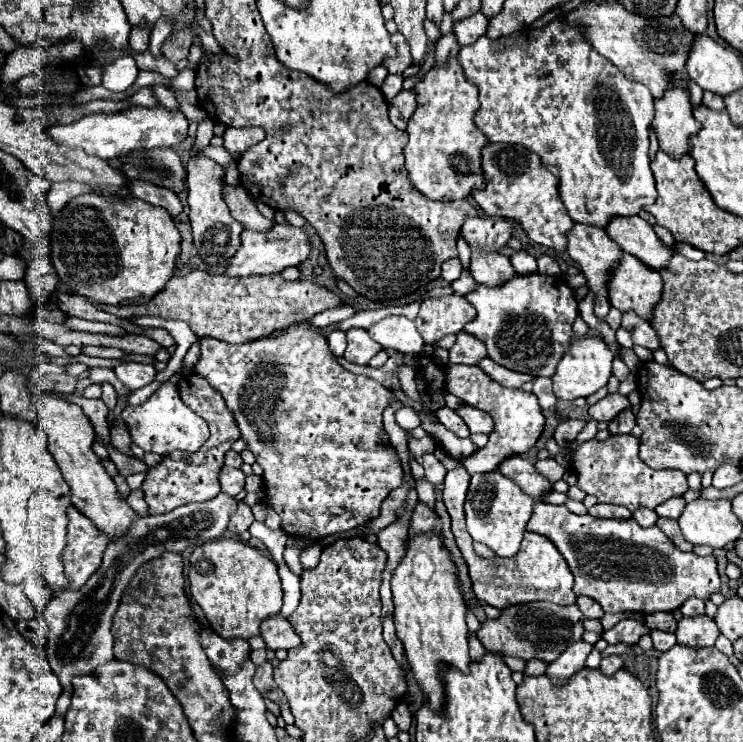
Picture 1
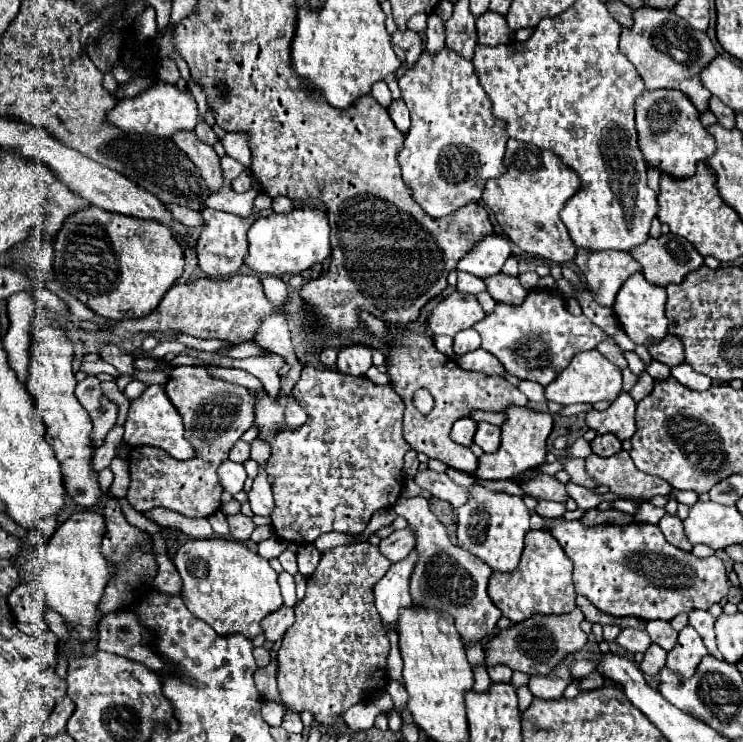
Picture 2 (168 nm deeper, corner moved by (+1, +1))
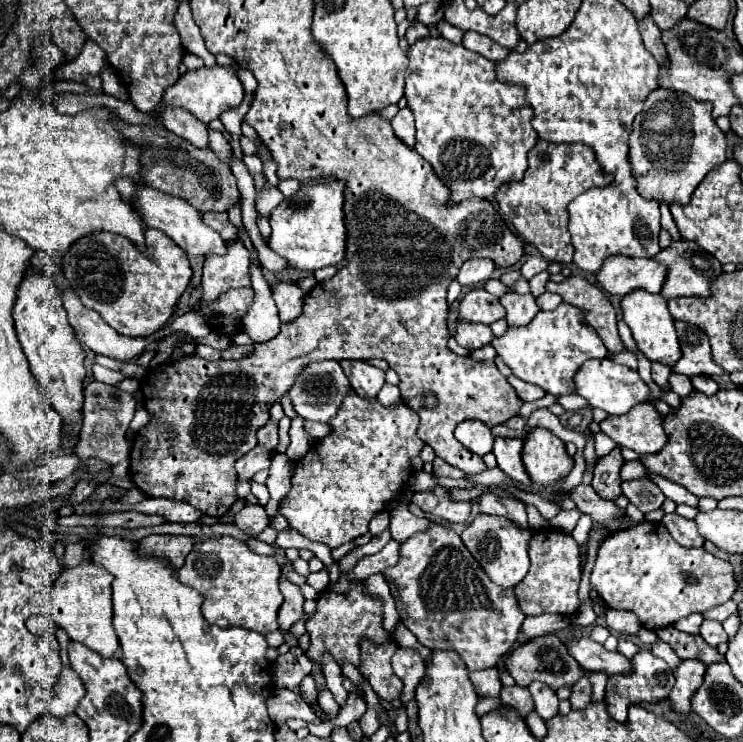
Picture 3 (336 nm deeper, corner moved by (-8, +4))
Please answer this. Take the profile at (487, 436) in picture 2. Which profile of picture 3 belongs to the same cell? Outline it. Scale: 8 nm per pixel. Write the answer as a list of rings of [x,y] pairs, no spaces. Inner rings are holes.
[[[496,436],[494,438],[494,448],[492,448],[498,466],[512,476],[514,480],[518,480],[522,486],[530,488],[530,478],[524,470],[524,464],[520,460],[520,452],[522,452],[522,440],[520,438],[504,438],[504,436]]]

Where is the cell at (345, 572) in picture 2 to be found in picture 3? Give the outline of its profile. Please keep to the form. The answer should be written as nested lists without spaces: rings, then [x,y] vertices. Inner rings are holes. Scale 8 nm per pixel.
[[[386,530],[386,532],[378,534],[378,536],[372,536],[372,540],[366,546],[358,546],[358,548],[350,550],[346,556],[342,556],[338,560],[338,566],[340,566],[340,578],[338,578],[338,582],[330,584],[326,590],[320,592],[320,596],[318,596],[318,608],[306,620],[306,632],[310,636],[310,646],[306,650],[306,656],[314,664],[318,664],[320,672],[322,672],[322,654],[326,654],[326,652],[332,654],[334,660],[340,666],[344,662],[350,662],[350,664],[354,664],[358,668],[362,664],[362,658],[360,658],[360,640],[372,640],[376,644],[384,644],[386,640],[390,640],[390,632],[382,626],[382,620],[384,620],[384,612],[382,612],[384,600],[366,594],[364,580],[352,582],[348,578],[348,574],[346,574],[364,556],[380,552],[388,544],[388,540],[390,540],[390,532]]]

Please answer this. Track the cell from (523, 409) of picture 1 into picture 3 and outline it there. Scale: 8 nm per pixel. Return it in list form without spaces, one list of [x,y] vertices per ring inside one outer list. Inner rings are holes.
[[[530,428],[526,432],[522,462],[530,480],[542,486],[554,484],[574,466],[574,460],[566,454],[564,442],[546,428]]]

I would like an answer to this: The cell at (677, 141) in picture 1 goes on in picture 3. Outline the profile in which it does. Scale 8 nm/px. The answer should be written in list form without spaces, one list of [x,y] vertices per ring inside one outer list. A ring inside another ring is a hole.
[[[656,88],[636,116],[630,136],[632,170],[642,196],[688,204],[704,176],[726,160],[726,136],[712,118],[712,104],[696,102],[670,88]]]

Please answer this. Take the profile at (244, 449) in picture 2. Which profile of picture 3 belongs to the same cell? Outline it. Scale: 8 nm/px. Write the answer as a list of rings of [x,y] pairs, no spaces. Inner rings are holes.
[[[268,422],[258,430],[258,446],[272,452],[278,446],[278,422]]]

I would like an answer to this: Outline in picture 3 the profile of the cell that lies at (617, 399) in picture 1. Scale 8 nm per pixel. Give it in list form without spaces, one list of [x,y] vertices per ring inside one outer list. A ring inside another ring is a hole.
[[[650,402],[636,404],[622,416],[608,416],[600,422],[600,430],[616,444],[632,448],[638,454],[658,452],[668,440],[662,428],[662,418]]]

